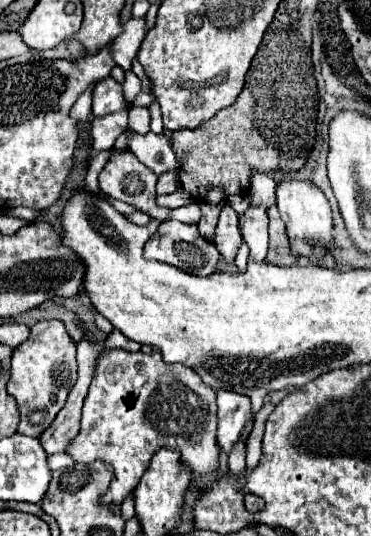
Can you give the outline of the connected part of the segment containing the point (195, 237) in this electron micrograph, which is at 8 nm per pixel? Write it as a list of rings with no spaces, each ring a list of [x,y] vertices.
[[[162,221],[158,231],[148,239],[148,243],[144,247],[144,257],[174,265],[182,271],[188,271],[188,273],[200,275],[200,277],[214,273],[216,263],[220,259],[214,245],[206,245],[206,241],[202,241],[196,225],[186,225],[186,223],[180,223],[180,221]]]

